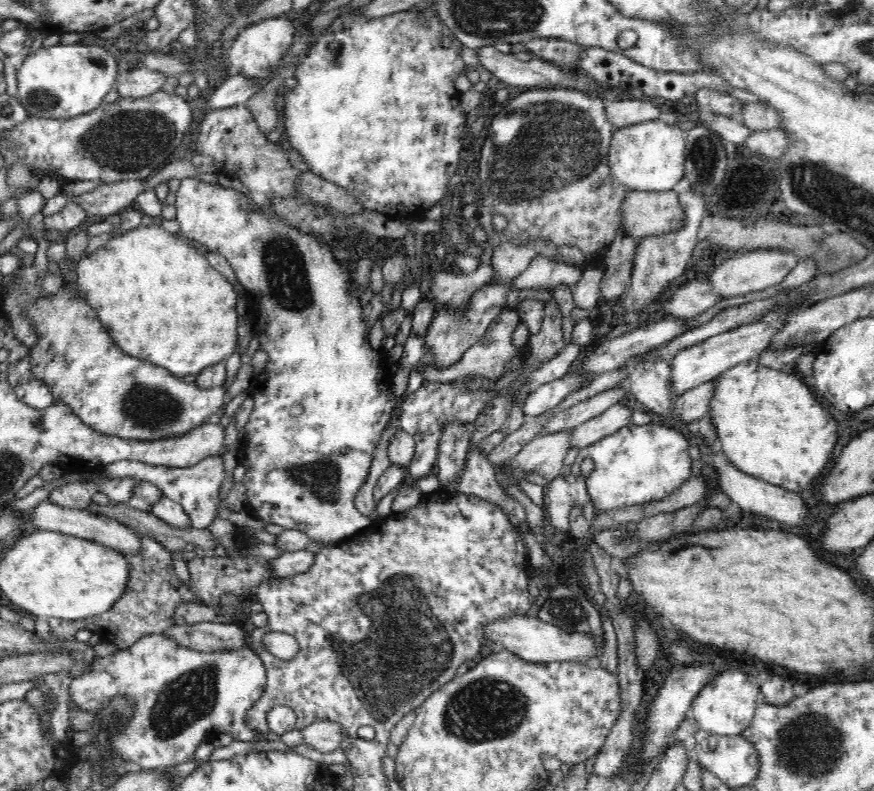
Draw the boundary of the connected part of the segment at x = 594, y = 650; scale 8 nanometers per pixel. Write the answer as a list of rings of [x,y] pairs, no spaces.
[[[512,615],[511,617],[504,617],[495,623],[490,623],[485,628],[485,635],[487,636],[487,643],[493,647],[501,647],[510,650],[514,654],[517,654],[522,660],[526,662],[575,662],[586,663],[596,657],[603,654],[602,649],[605,639],[603,638],[604,631],[602,632],[602,638],[599,638],[597,634],[593,632],[572,632],[566,629],[560,629],[558,626],[544,622],[538,617],[525,617],[522,615]]]

